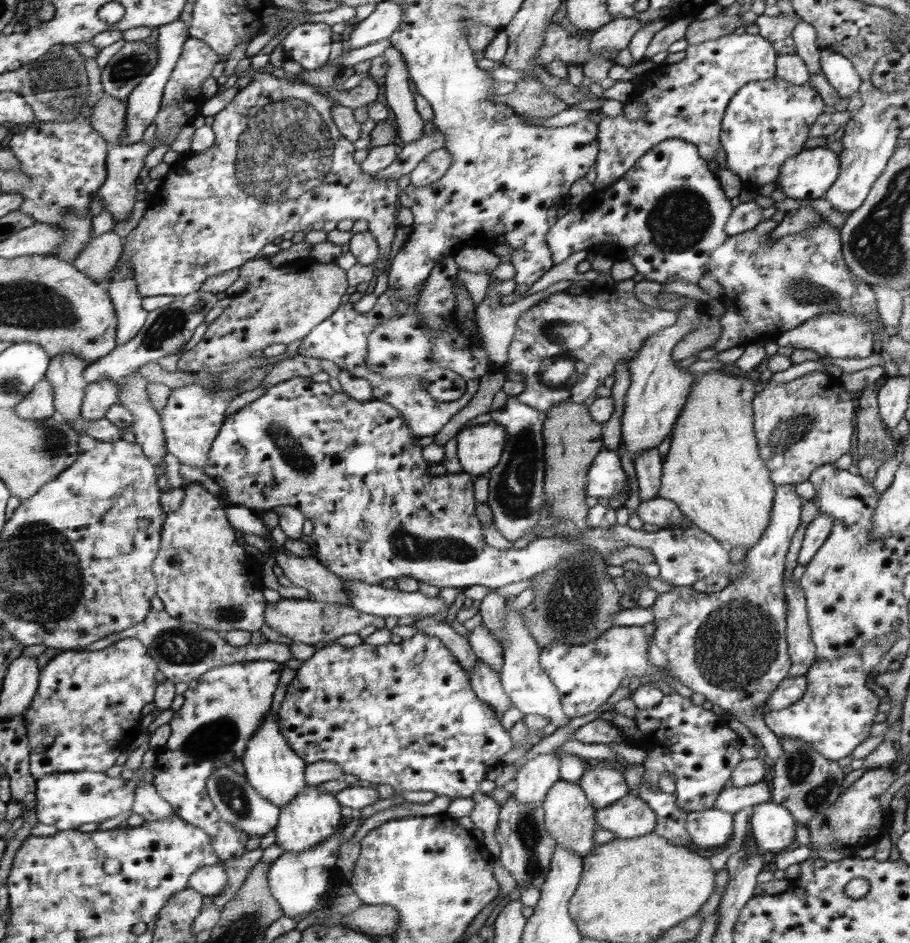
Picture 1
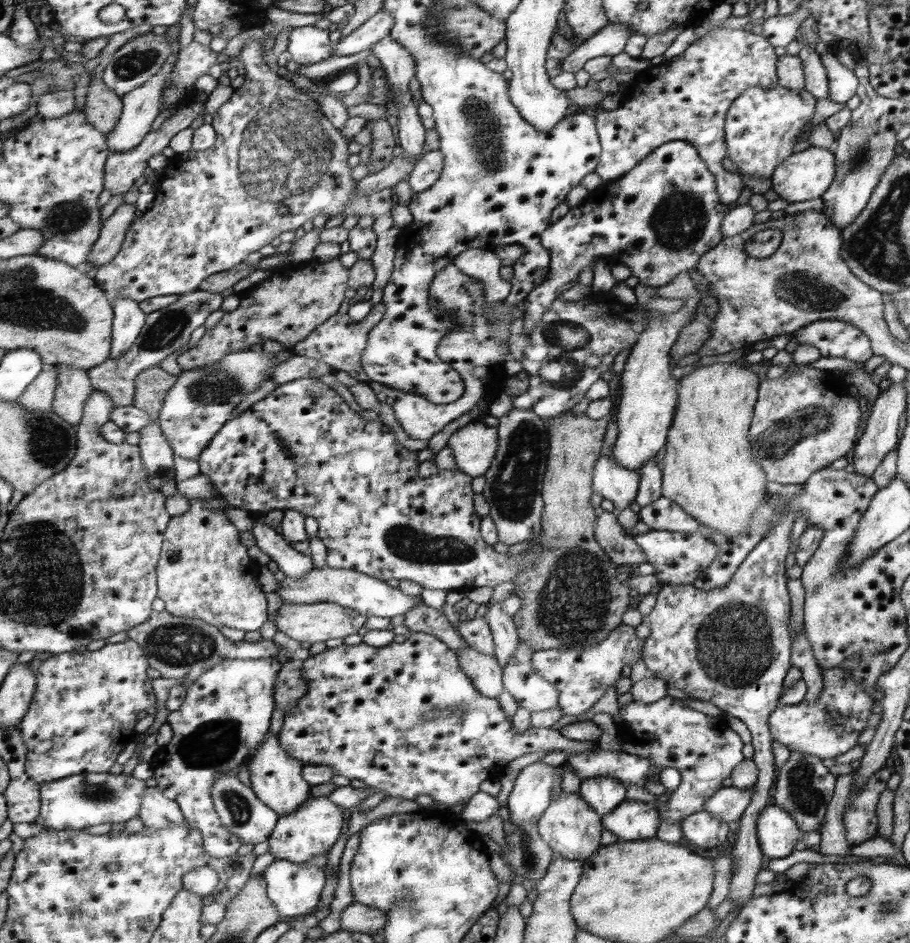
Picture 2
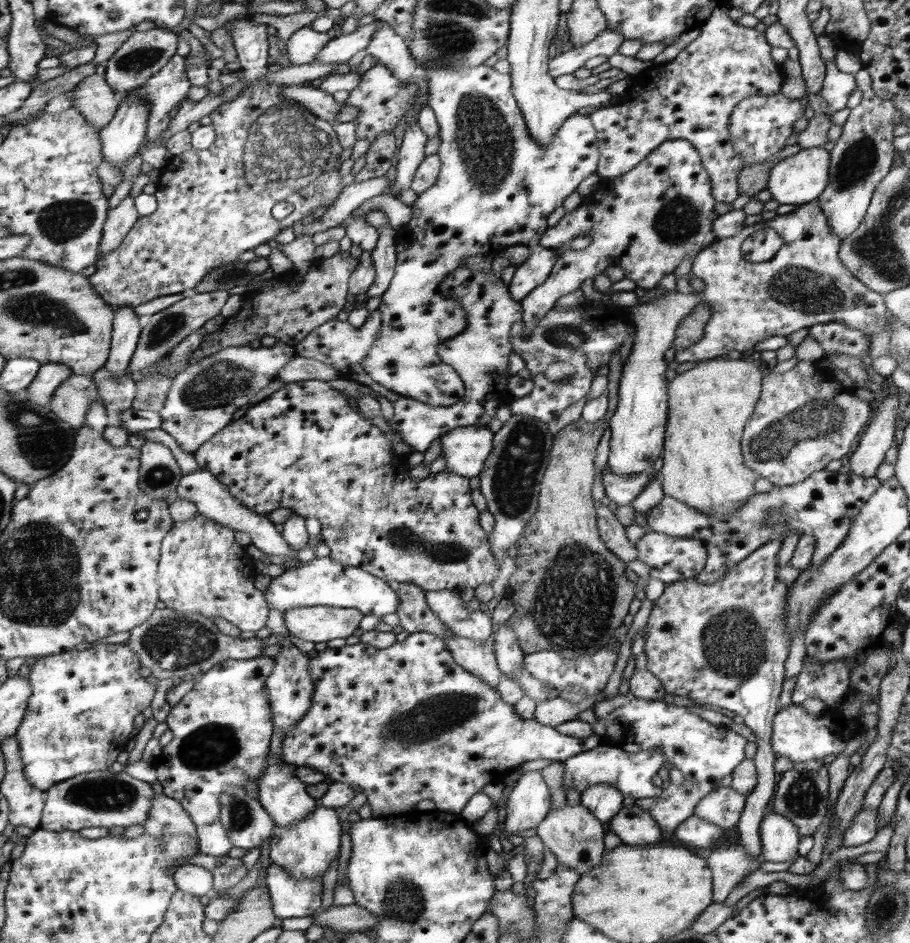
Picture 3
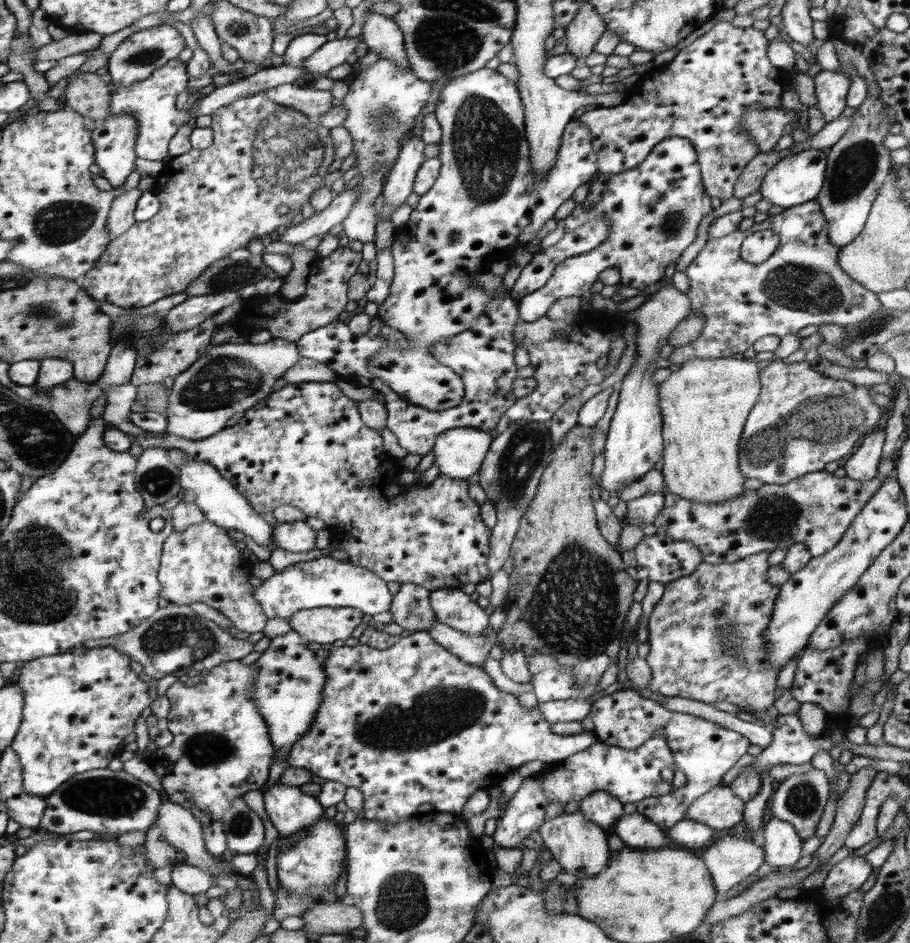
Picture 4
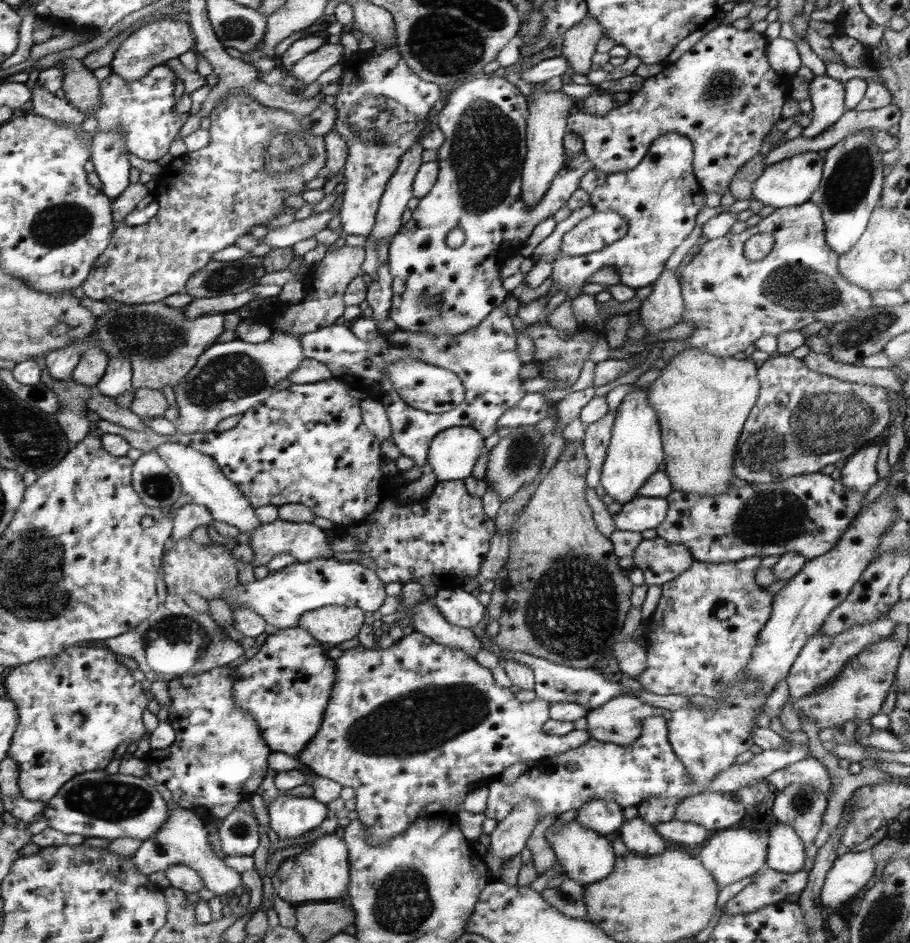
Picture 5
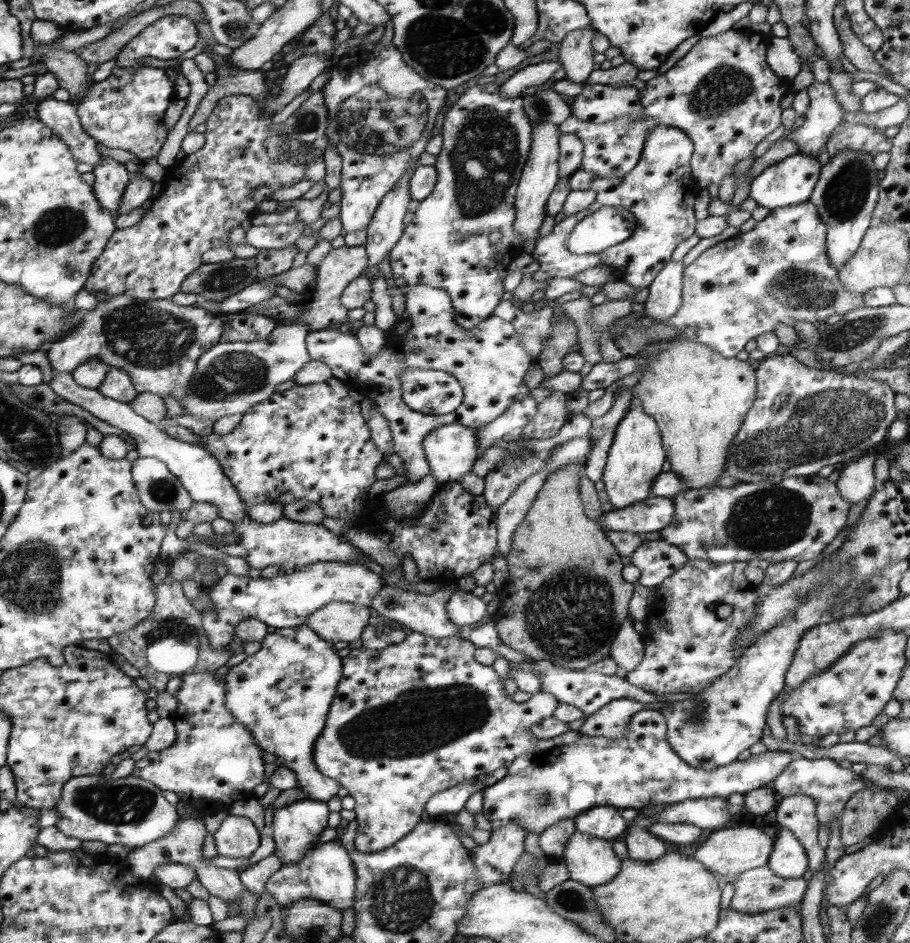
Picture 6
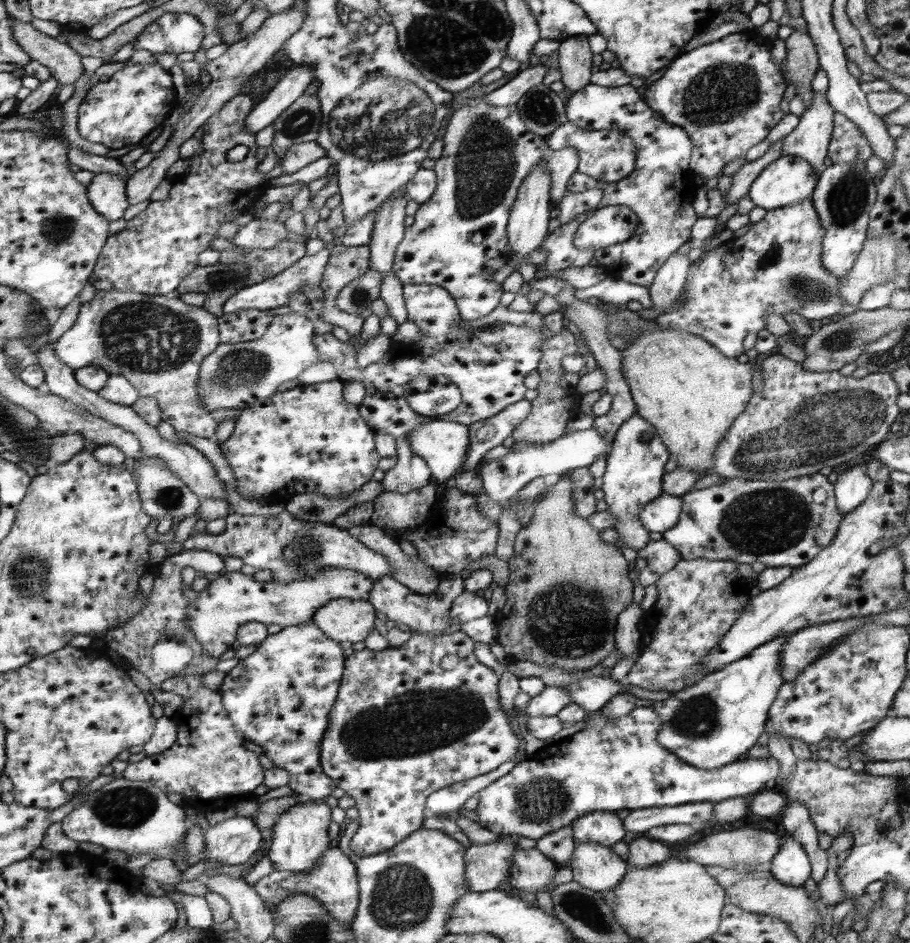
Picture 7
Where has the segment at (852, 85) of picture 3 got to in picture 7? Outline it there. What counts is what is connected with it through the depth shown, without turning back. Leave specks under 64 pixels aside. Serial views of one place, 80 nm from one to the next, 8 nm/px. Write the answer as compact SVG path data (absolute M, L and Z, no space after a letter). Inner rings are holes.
M814 92L811 105L802 113L797 127L783 138L782 154L804 158L812 166L820 166L828 157L828 148L834 126L835 108L830 104L826 94Z

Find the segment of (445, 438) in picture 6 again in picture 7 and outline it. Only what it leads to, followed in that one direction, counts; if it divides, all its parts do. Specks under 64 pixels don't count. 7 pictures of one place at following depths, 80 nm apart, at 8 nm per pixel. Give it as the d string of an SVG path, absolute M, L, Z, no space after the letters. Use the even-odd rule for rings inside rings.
M433 418L429 424L424 424L410 432L409 441L412 450L429 465L432 478L441 484L451 483L458 471L461 471L466 455L469 454L469 444L472 442L472 438L469 437L468 425Z

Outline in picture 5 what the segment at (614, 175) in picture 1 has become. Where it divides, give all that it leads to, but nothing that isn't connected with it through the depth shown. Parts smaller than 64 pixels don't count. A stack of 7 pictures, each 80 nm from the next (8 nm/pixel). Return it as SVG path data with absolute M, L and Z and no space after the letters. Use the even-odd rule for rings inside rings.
M730 24L718 25L678 60L665 65L658 74L644 79L640 90L632 93L626 104L602 116L577 109L568 117L567 130L582 138L584 154L593 168L608 174L636 168L654 140L667 132L677 132L692 141L695 175L703 192L716 192L722 196L738 170L762 151L761 144L766 134L783 118L783 104L789 94L788 79L770 66L766 56L767 44L763 33L752 28L739 30Z

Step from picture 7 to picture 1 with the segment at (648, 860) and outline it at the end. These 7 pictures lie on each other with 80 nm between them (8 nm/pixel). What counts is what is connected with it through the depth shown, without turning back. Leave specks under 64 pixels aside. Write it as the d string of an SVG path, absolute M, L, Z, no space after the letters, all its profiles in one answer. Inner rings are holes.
M630 792L607 807L595 809L594 815L601 828L624 840L646 836L656 828L656 813Z

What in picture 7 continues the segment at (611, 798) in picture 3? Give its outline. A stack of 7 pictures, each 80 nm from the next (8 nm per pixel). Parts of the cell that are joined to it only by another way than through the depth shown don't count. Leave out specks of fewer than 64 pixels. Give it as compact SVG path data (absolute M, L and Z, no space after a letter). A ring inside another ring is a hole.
M596 811L585 814L571 824L574 842L596 842L611 848L626 836L623 820L615 812Z

